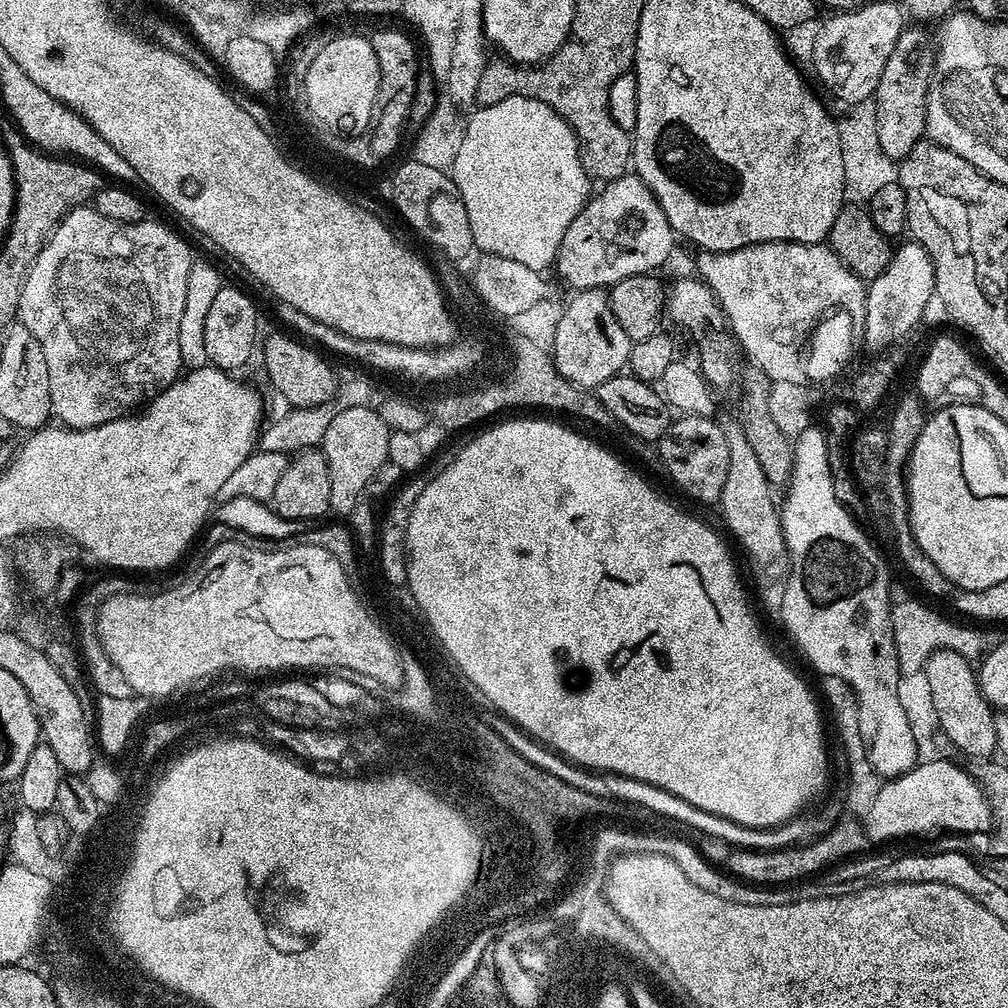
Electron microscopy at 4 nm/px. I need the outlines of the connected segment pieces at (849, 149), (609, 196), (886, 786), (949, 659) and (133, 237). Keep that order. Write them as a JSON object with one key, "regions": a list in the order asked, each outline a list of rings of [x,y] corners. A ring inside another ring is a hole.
{"regions":[[[[875,97],[849,105],[846,116],[839,119],[839,142],[842,149],[843,192],[847,203],[867,205],[875,192],[883,186],[895,183],[898,178],[897,163],[890,159],[879,145],[877,128],[872,128],[872,105]]],[[[625,174],[616,180],[609,180],[603,185],[600,193],[593,195],[584,209],[570,222],[566,234],[562,237],[562,246],[556,255],[554,272],[557,272],[572,290],[582,288],[607,289],[632,275],[655,273],[668,260],[672,252],[674,233],[662,206],[658,206],[658,198],[635,174]]],[[[945,758],[917,763],[906,774],[893,776],[887,782],[881,783],[878,798],[862,822],[867,835],[873,841],[892,840],[895,836],[912,836],[915,832],[932,832],[936,827],[945,828],[948,832],[984,832],[994,824],[991,807],[975,775],[971,771],[963,772],[958,765],[951,764]]],[[[942,648],[924,663],[922,675],[930,688],[943,739],[954,744],[972,762],[987,761],[997,751],[997,713],[982,694],[977,669],[967,656]],[[992,752],[992,754],[991,754]]],[[[84,207],[73,208],[57,224],[48,241],[42,246],[22,286],[18,313],[19,323],[24,324],[26,330],[30,330],[30,334],[34,334],[38,346],[42,346],[42,354],[46,354],[46,374],[50,382],[52,416],[60,419],[57,421],[66,428],[93,428],[127,416],[145,402],[152,400],[158,393],[165,392],[181,375],[178,326],[182,326],[182,310],[186,306],[186,278],[190,278],[190,266],[194,259],[194,253],[188,249],[187,242],[178,233],[171,232],[166,225],[159,224],[156,220],[145,218],[137,224],[123,224],[114,222],[110,218],[102,218],[102,214],[98,214],[95,207]]]]}

